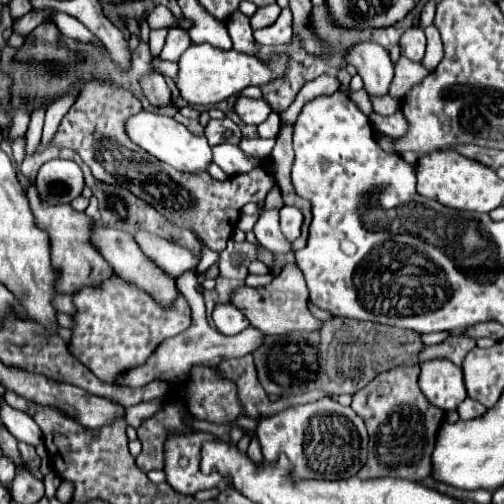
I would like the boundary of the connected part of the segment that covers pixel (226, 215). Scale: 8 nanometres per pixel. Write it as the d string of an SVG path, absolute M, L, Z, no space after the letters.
M89 81L63 117L49 145L77 151L83 163L89 165L95 179L129 189L133 195L141 197L159 213L163 213L171 223L197 231L209 249L221 253L235 231L241 207L251 201L263 201L273 187L273 179L263 169L253 169L247 175L215 181L207 171L201 171L199 175L187 175L185 171L167 167L127 137L123 123L127 115L131 117L139 111L141 101L131 95L131 91L107 85L105 81Z

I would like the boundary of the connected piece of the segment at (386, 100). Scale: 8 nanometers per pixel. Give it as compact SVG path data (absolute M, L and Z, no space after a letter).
M389 93L383 95L383 97L369 95L369 99L371 99L371 105L373 105L373 111L377 111L379 115L391 115L399 109L399 99L393 99Z

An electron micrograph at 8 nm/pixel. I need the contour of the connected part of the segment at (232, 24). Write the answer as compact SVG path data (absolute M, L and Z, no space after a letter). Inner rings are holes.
M235 11L227 19L227 29L229 29L229 35L231 35L235 51L257 57L259 47L257 47L257 43L253 39L253 29L249 25L249 17L245 17L241 11Z

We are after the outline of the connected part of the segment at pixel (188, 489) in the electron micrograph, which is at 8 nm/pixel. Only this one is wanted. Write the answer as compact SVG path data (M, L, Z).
M169 433L167 441L165 441L165 475L167 475L167 483L183 493L183 495L193 495L197 491L203 489L213 489L219 485L221 475L217 475L217 471L213 471L211 475L203 475L199 469L199 449L203 445L203 441L209 441L213 435L211 433Z

